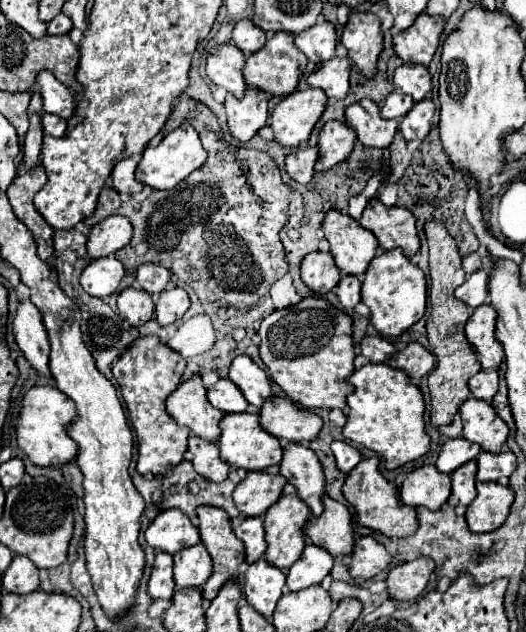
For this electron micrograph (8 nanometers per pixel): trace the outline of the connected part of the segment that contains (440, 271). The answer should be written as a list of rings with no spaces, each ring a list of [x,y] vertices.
[[[428,222],[424,226],[424,232],[428,236],[428,248],[430,248],[430,316],[426,322],[428,330],[428,342],[432,354],[436,354],[436,368],[428,376],[428,388],[430,388],[430,400],[432,400],[432,412],[430,422],[432,426],[450,424],[454,420],[454,414],[462,406],[462,402],[468,398],[468,380],[482,370],[474,350],[470,348],[464,332],[466,320],[472,316],[472,308],[464,302],[460,302],[454,296],[454,290],[466,280],[466,274],[460,264],[460,254],[456,240],[448,234],[446,226],[440,222]]]

